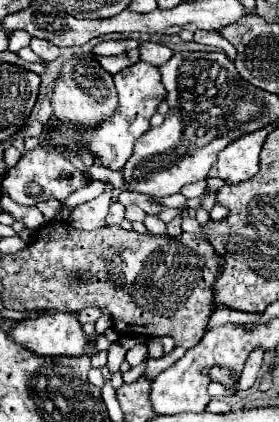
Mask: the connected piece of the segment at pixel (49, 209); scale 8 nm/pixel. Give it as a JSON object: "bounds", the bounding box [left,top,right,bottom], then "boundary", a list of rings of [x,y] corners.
{"bounds":[37,200,61,220],"boundary":[[[47,200],[47,202],[37,204],[37,208],[41,210],[41,214],[43,214],[47,220],[53,220],[53,218],[61,212],[61,202],[59,202],[59,200]]]}

